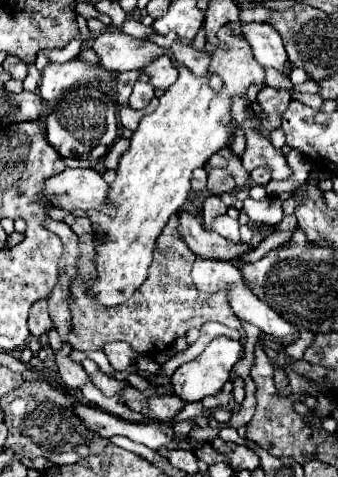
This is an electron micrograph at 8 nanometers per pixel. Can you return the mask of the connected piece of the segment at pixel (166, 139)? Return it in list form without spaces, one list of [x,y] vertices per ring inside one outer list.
[[[224,26],[222,30],[218,30],[218,38],[220,38],[222,48],[216,48],[214,52],[210,52],[208,74],[218,74],[222,78],[224,86],[222,86],[220,94],[208,86],[208,76],[196,76],[188,68],[178,66],[178,62],[173,59],[172,62],[178,68],[178,80],[164,92],[164,96],[160,98],[158,108],[152,114],[146,114],[140,120],[138,130],[130,138],[128,152],[120,158],[120,166],[116,170],[118,176],[110,184],[108,198],[110,198],[110,202],[114,202],[118,206],[118,214],[114,218],[110,218],[110,216],[104,216],[100,212],[88,212],[94,230],[106,234],[106,242],[102,242],[98,246],[98,256],[96,256],[100,276],[88,288],[92,294],[98,296],[98,300],[104,306],[118,306],[118,304],[126,302],[132,296],[132,292],[142,286],[142,282],[146,280],[146,274],[148,274],[148,266],[152,262],[152,252],[156,248],[158,234],[162,232],[162,228],[166,226],[170,216],[176,214],[190,196],[192,170],[204,168],[208,158],[212,154],[216,154],[218,150],[222,150],[230,142],[230,126],[232,126],[230,106],[232,106],[232,98],[234,96],[246,98],[250,86],[258,86],[258,88],[264,86],[266,72],[254,60],[254,54],[252,54],[250,44],[246,42],[244,34],[242,32],[236,34],[232,26]]]

